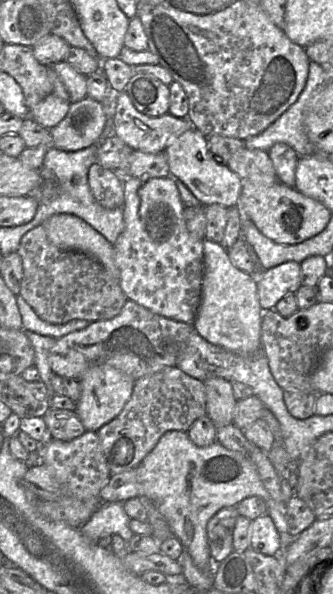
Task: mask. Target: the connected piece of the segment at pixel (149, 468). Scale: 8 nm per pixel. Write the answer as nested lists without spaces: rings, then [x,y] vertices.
[[[167,431],[135,470],[139,497],[153,501],[168,522],[174,537],[189,553],[195,567],[202,572],[208,572],[210,565],[206,534],[209,519],[222,508],[236,506],[247,497],[259,496],[266,502],[266,514],[271,517],[279,534],[280,558],[293,539],[286,521],[287,502],[273,500],[255,466],[240,453],[228,450],[218,442],[198,447],[185,431]]]

